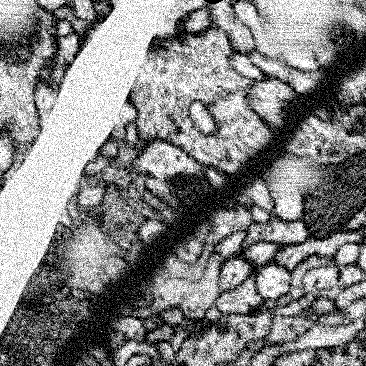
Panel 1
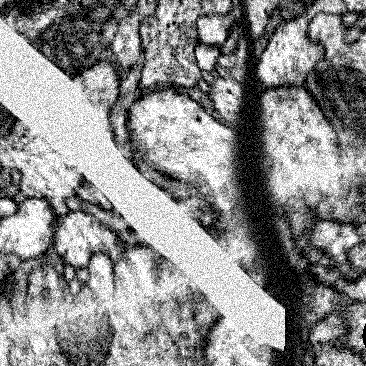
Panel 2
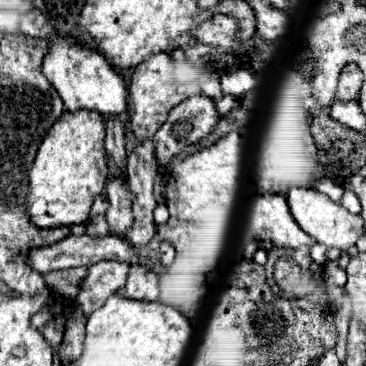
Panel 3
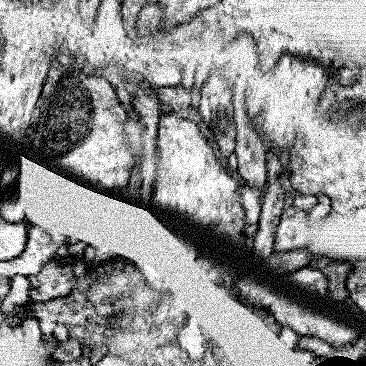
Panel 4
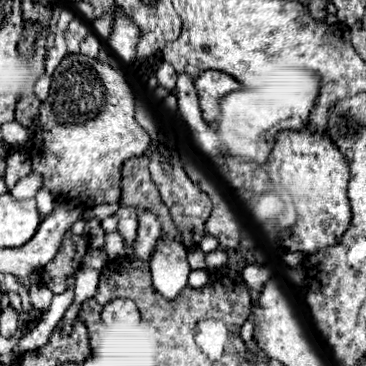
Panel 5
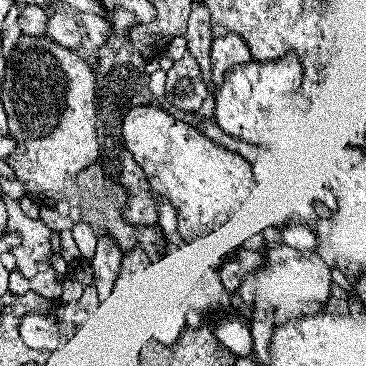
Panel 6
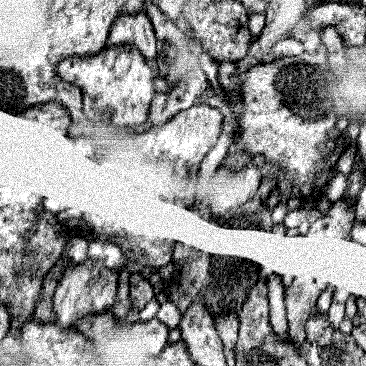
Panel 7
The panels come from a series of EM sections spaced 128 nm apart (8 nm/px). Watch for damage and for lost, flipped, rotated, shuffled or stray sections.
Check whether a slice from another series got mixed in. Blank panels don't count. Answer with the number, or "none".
1

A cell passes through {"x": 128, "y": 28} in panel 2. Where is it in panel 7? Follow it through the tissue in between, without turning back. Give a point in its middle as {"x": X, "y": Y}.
{"x": 349, "y": 19}

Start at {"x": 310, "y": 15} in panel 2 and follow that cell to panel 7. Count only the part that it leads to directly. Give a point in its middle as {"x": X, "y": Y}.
{"x": 117, "y": 86}

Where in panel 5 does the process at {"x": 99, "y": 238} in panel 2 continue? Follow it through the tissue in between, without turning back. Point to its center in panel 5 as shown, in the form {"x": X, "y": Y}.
{"x": 36, "y": 253}

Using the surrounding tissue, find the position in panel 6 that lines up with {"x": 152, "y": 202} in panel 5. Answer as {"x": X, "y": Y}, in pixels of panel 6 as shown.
{"x": 105, "y": 204}

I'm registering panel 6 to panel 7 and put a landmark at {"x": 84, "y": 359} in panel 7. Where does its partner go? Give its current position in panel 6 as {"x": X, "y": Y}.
{"x": 299, "y": 352}

